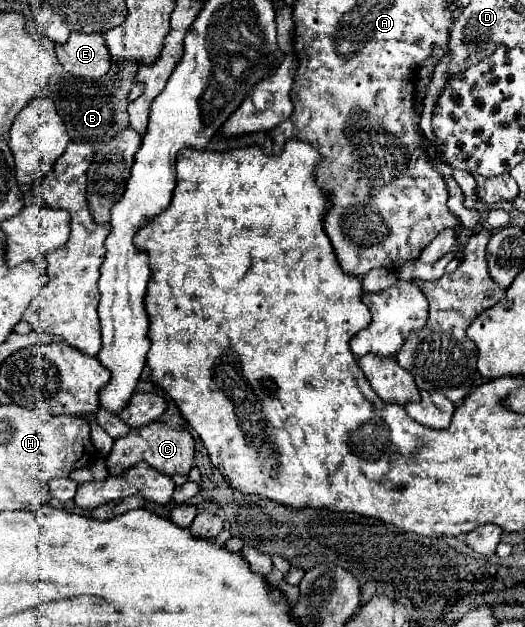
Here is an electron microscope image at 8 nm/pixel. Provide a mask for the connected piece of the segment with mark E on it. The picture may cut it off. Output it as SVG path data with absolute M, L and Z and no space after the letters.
M70 33L64 45L56 45L62 67L76 77L102 77L110 69L110 53L102 33Z

